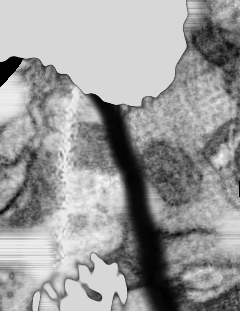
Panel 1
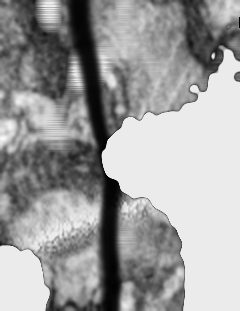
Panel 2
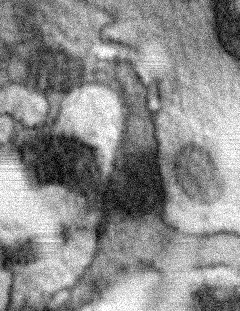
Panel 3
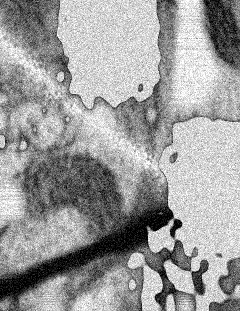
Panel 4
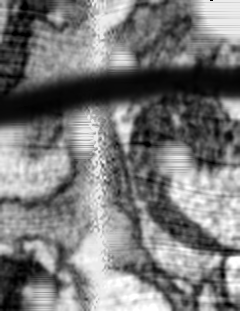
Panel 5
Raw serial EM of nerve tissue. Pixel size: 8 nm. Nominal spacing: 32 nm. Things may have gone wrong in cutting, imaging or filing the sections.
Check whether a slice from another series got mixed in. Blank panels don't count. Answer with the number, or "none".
none

